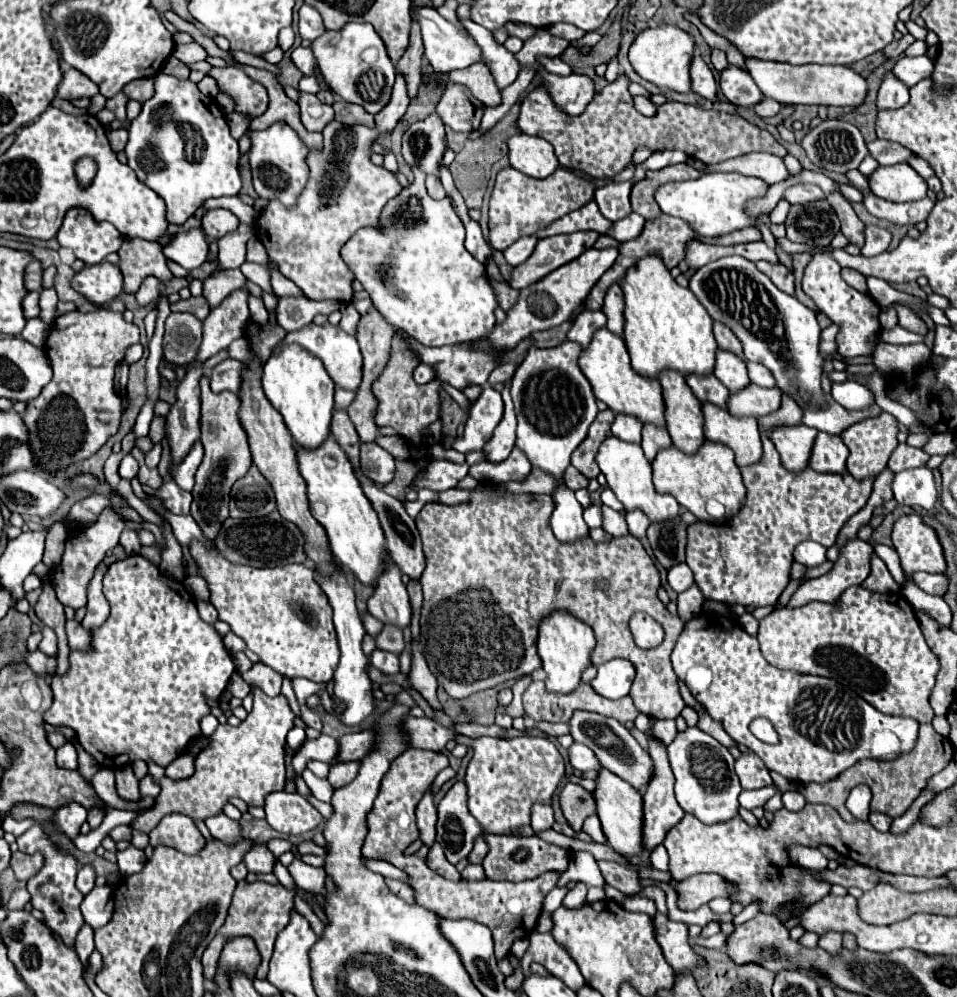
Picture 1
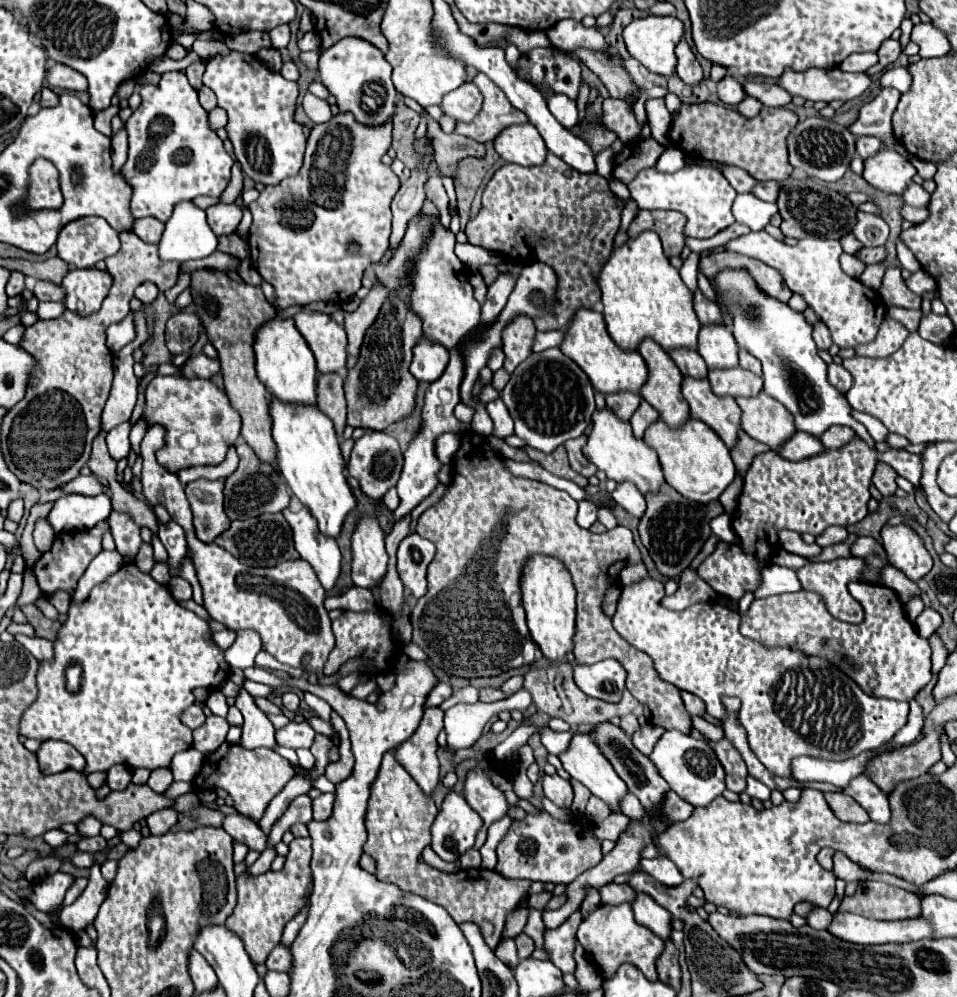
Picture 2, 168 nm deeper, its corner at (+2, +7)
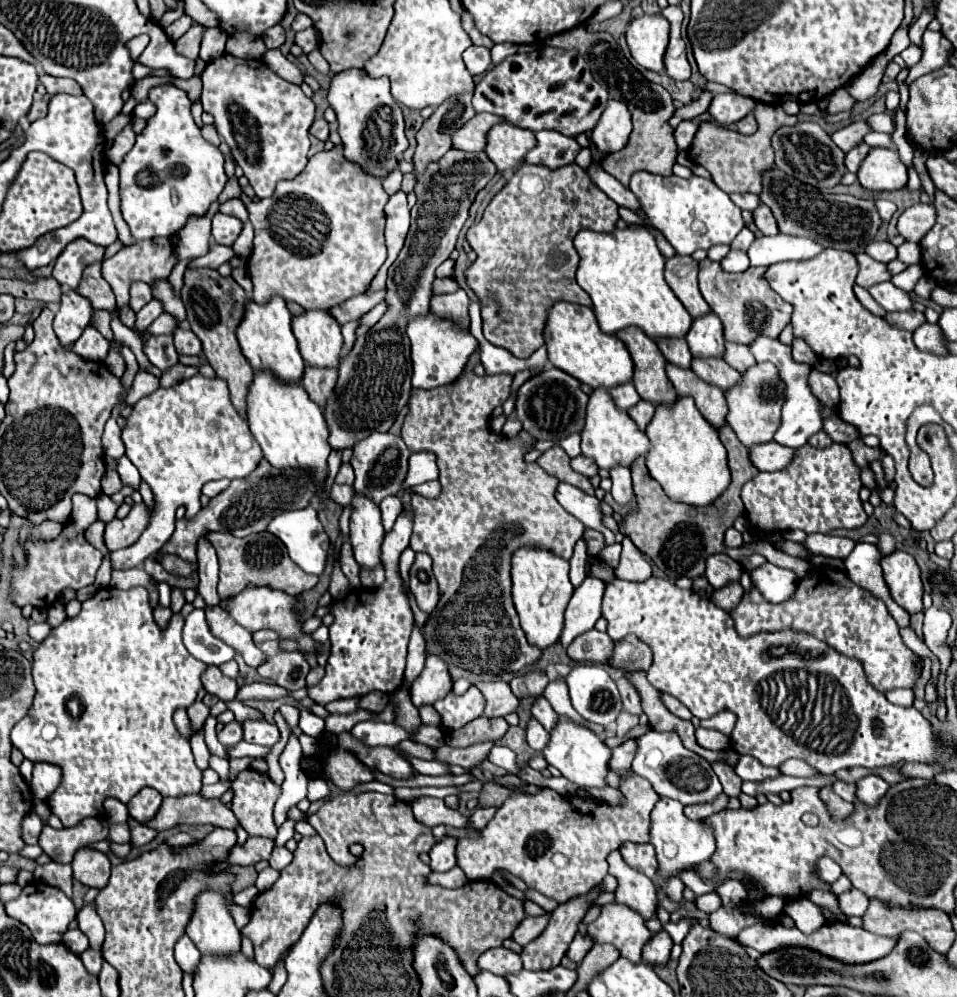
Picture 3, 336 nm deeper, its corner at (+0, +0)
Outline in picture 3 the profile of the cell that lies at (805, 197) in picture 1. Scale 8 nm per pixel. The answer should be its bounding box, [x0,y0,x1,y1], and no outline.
[730,194,760,210]

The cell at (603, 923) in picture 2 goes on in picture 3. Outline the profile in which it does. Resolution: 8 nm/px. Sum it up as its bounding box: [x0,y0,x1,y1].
[588,902,652,960]

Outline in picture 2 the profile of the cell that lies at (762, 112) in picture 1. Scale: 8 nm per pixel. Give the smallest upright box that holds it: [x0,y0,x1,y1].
[738,97,764,117]

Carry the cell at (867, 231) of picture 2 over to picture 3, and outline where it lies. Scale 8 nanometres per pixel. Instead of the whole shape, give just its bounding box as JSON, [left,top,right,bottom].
[866,242,898,264]

